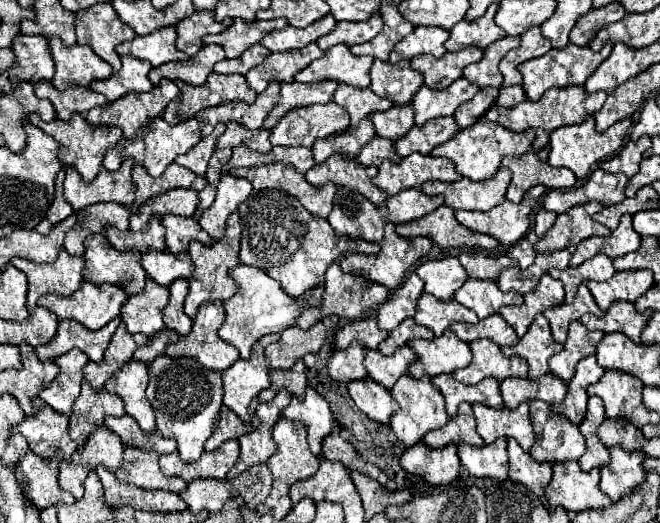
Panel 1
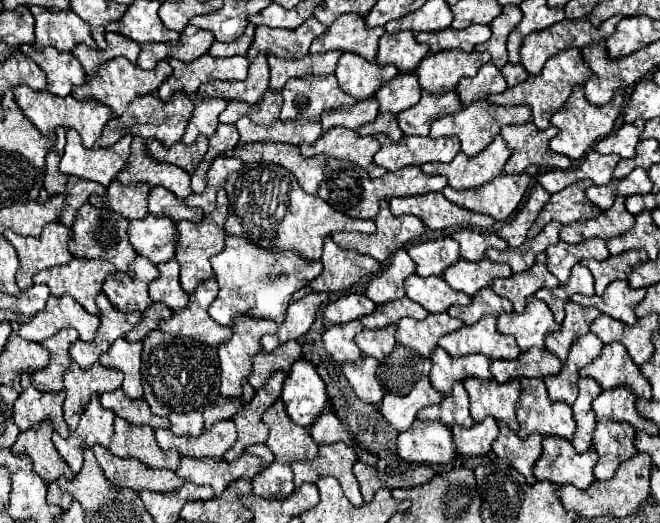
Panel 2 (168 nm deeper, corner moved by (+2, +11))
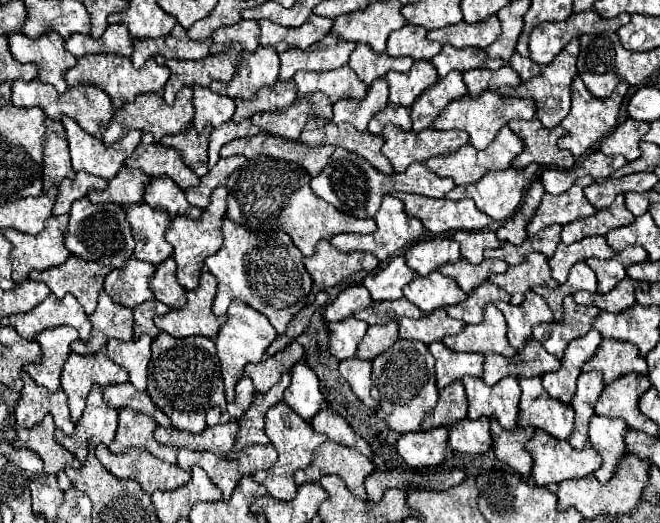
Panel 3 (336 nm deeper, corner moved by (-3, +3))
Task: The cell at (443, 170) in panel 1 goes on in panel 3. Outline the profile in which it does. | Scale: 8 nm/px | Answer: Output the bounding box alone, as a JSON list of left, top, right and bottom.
[381,125,469,171]

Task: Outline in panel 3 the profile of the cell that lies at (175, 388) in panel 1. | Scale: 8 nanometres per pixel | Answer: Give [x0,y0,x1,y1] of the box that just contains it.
[147,333,225,433]

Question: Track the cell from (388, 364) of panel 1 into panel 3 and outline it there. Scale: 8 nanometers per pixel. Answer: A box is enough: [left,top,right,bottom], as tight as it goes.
[357,321,399,359]

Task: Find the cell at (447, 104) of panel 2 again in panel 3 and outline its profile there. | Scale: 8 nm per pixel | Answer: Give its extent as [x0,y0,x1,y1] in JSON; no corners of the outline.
[411,73,467,131]

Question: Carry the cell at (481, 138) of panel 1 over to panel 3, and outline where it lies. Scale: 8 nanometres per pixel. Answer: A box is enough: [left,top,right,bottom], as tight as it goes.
[433,91,535,149]

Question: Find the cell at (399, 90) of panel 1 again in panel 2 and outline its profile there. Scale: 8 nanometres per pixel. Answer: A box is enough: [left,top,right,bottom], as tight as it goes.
[376,31,428,75]

